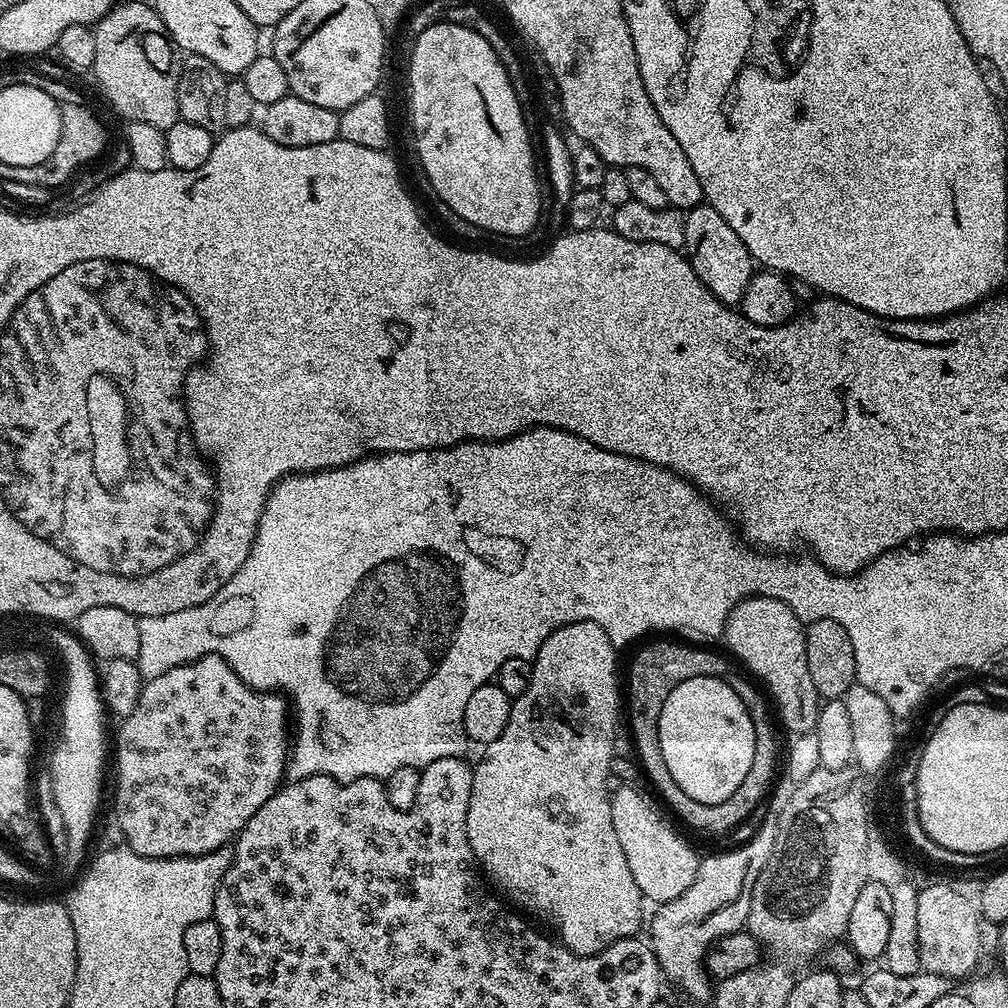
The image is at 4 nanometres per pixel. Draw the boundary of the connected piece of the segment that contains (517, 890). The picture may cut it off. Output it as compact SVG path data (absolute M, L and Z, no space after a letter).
M574 622L573 624L567 624L558 630L554 630L550 634L550 638L546 638L546 642L542 642L542 646L538 650L535 660L532 661L530 686L522 695L513 699L512 709L510 710L510 718L506 722L506 730L502 730L502 734L498 734L498 738L494 738L494 742L487 744L483 749L484 757L482 757L478 762L475 761L472 770L472 785L470 786L470 806L466 810L466 838L468 839L468 845L472 851L475 863L479 865L479 867L482 869L482 872L482 867L484 867L485 873L483 872L483 875L487 877L489 881L492 879L494 883L500 884L501 890L505 892L503 895L507 897L509 901L512 899L513 902L511 901L511 903L515 905L517 909L525 910L524 908L529 908L530 911L536 912L538 919L545 920L545 922L553 928L551 931L555 933L560 943L565 944L569 950L571 950L574 954L578 954L579 956L593 956L614 942L635 937L637 933L639 933L636 931L638 931L640 928L640 919L643 918L644 907L646 907L646 901L638 890L638 882L634 882L634 874L630 874L630 866L626 863L626 854L622 854L622 846L618 843L618 834L614 834L614 822L610 818L610 806L612 805L612 802L610 799L610 787L608 788L608 771L611 770L612 764L614 765L612 743L614 742L614 736L616 734L617 727L622 720L622 680L621 677L620 680L618 677L616 677L616 664L614 661L608 660L608 652L610 653L610 645L606 630L602 630L602 626L598 626L594 622Z

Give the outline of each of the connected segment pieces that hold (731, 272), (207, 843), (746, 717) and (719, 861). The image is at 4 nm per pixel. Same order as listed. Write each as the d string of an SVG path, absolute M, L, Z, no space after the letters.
M705 202L699 204L697 208L689 208L684 212L683 251L687 255L694 274L704 284L704 288L710 290L710 294L714 294L714 298L718 298L729 306L739 305L742 294L746 294L746 286L750 286L754 261L750 250L746 250L746 242L742 242L742 238L734 234L734 230L730 230L726 218L722 218L722 214L718 214L718 210L714 210L711 204Z
M203 656L189 664L182 666L174 666L170 670L166 670L166 674L158 674L158 678L147 681L144 689L140 692L138 698L138 706L134 706L134 714L123 717L120 733L116 736L116 824L120 827L120 832L124 835L123 843L130 850L134 850L140 856L146 858L178 858L179 856L201 856L202 854L210 854L216 852L219 848L231 845L239 836L240 831L246 826L246 822L250 822L250 818L254 814L258 814L258 806L262 806L286 780L286 761L290 755L290 704L283 695L274 692L259 692L256 688L251 688L246 682L242 682L242 678L238 678L238 674L234 674L234 670L220 656Z
M718 676L686 678L674 686L660 711L656 731L662 737L668 769L699 800L723 800L754 762L754 722L731 683Z
M775 819L768 820L753 834L749 844L744 844L733 852L703 857L694 882L690 882L690 886L686 886L678 898L655 909L656 913L652 916L651 950L660 964L663 979L673 980L692 1000L709 999L710 977L706 957L714 941L731 932L741 931L748 923L754 882L758 882L774 850L776 826Z

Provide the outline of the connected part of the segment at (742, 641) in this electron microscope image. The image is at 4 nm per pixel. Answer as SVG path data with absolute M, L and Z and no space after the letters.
M765 596L748 597L732 608L724 628L723 639L731 652L753 673L763 685L768 676L784 676L797 668L804 676L810 674L806 661L806 628L788 604Z

